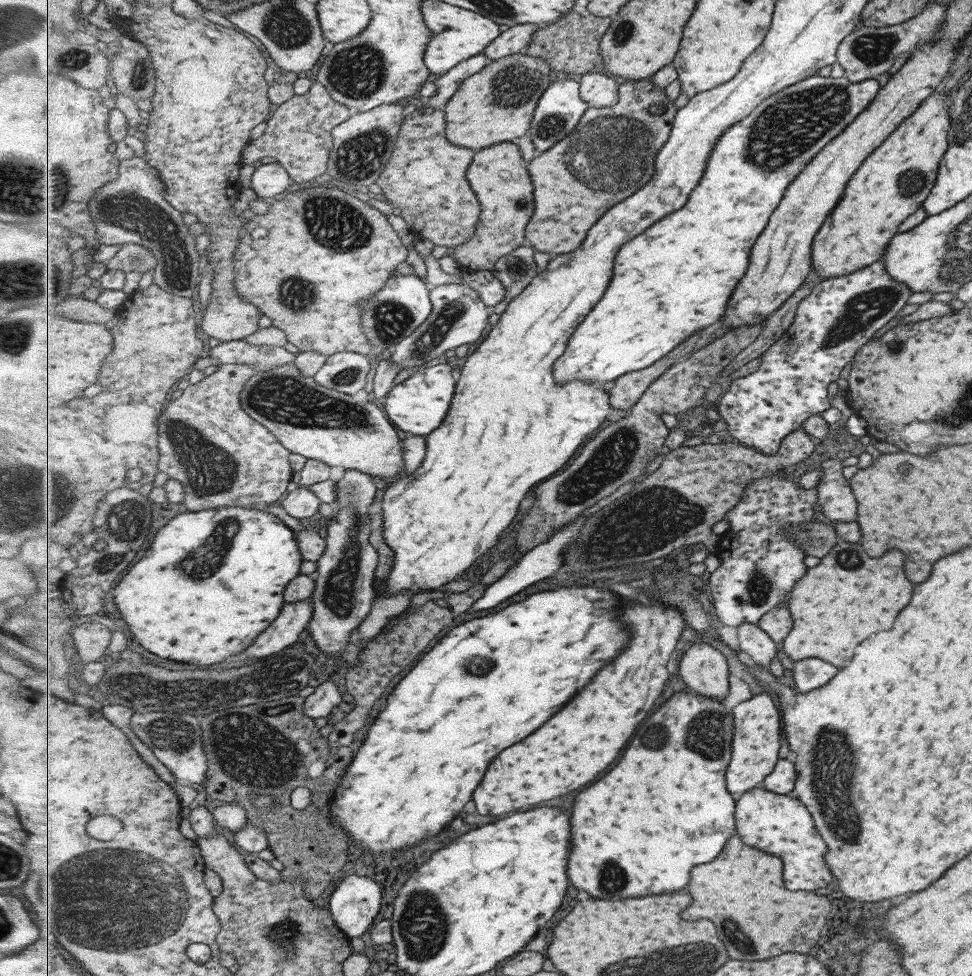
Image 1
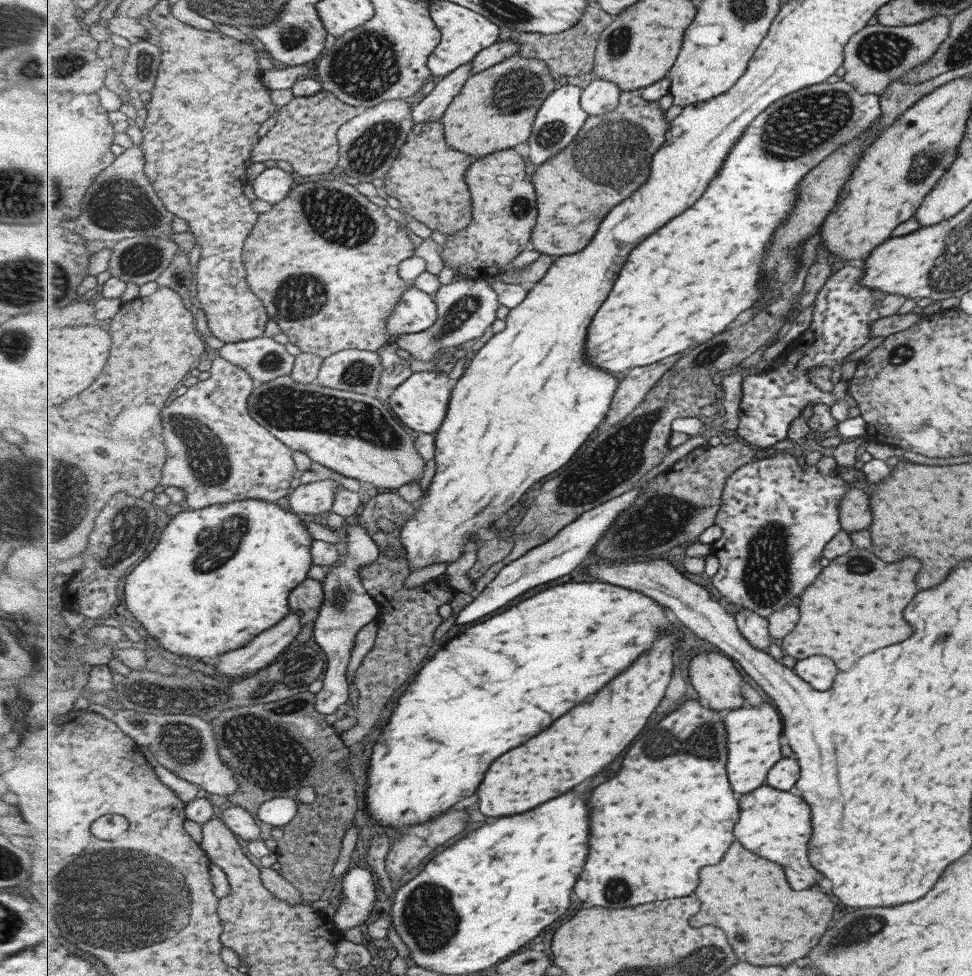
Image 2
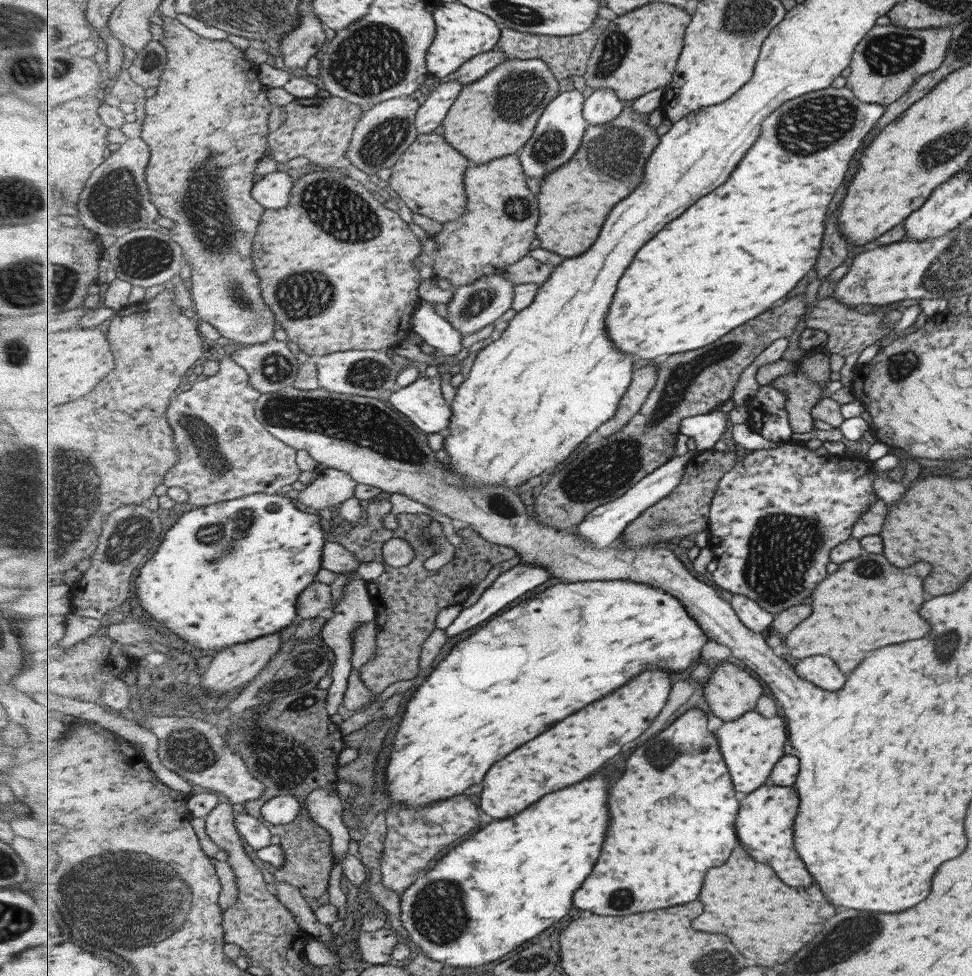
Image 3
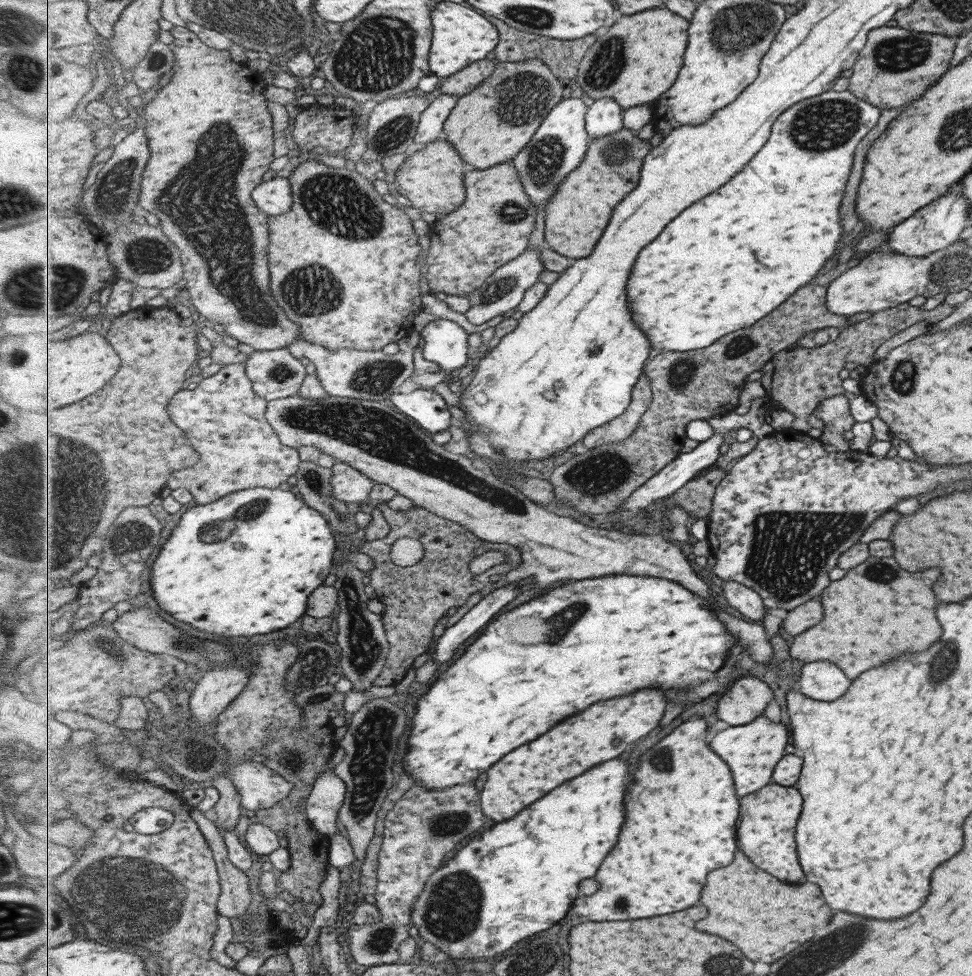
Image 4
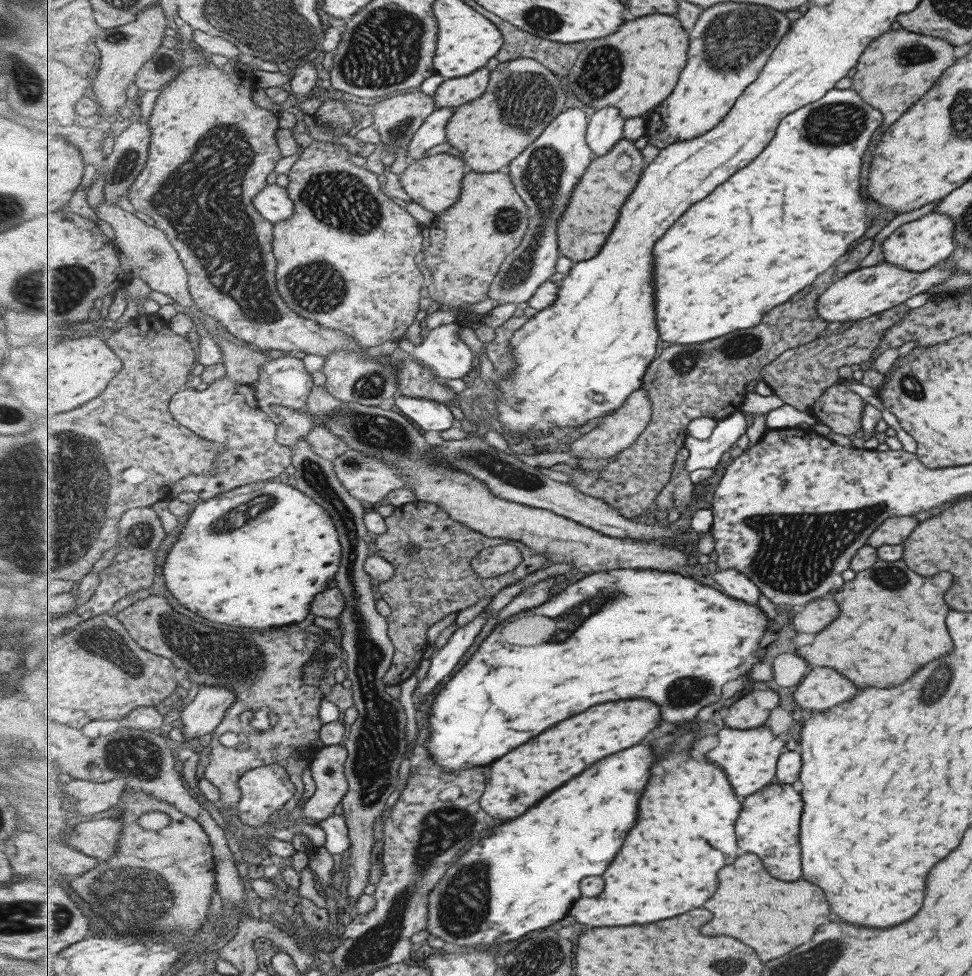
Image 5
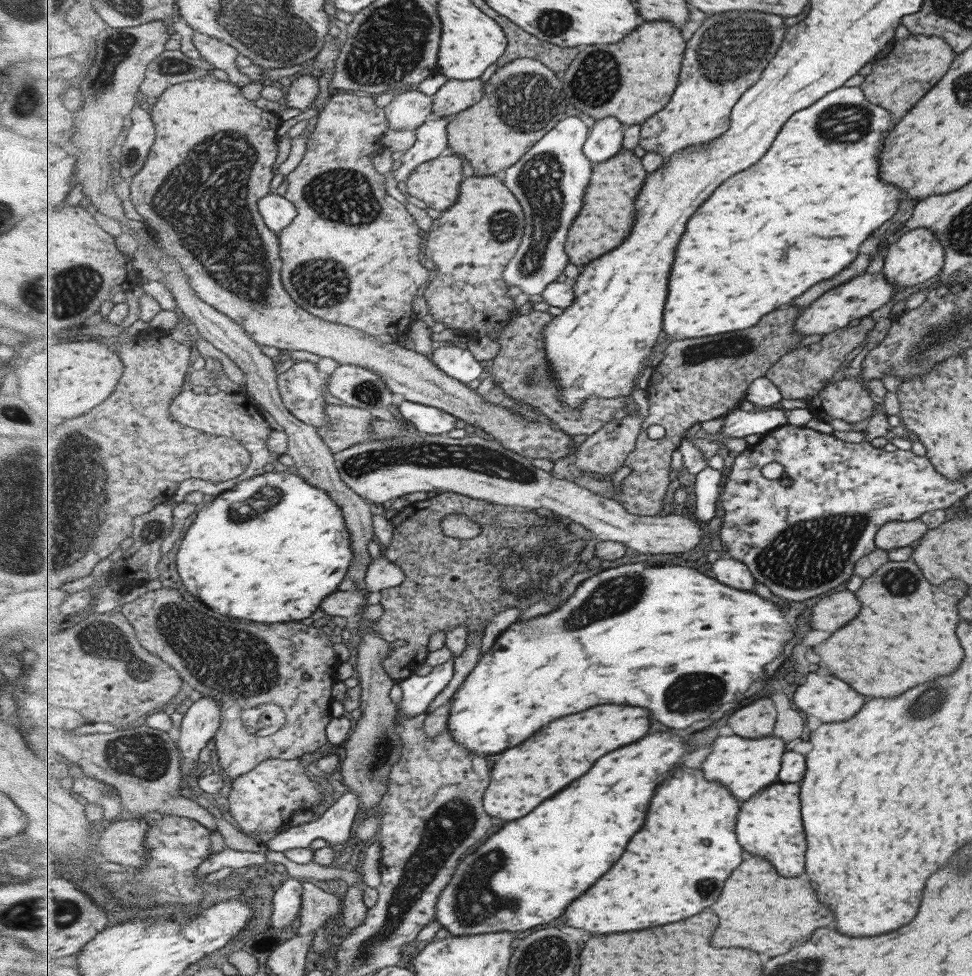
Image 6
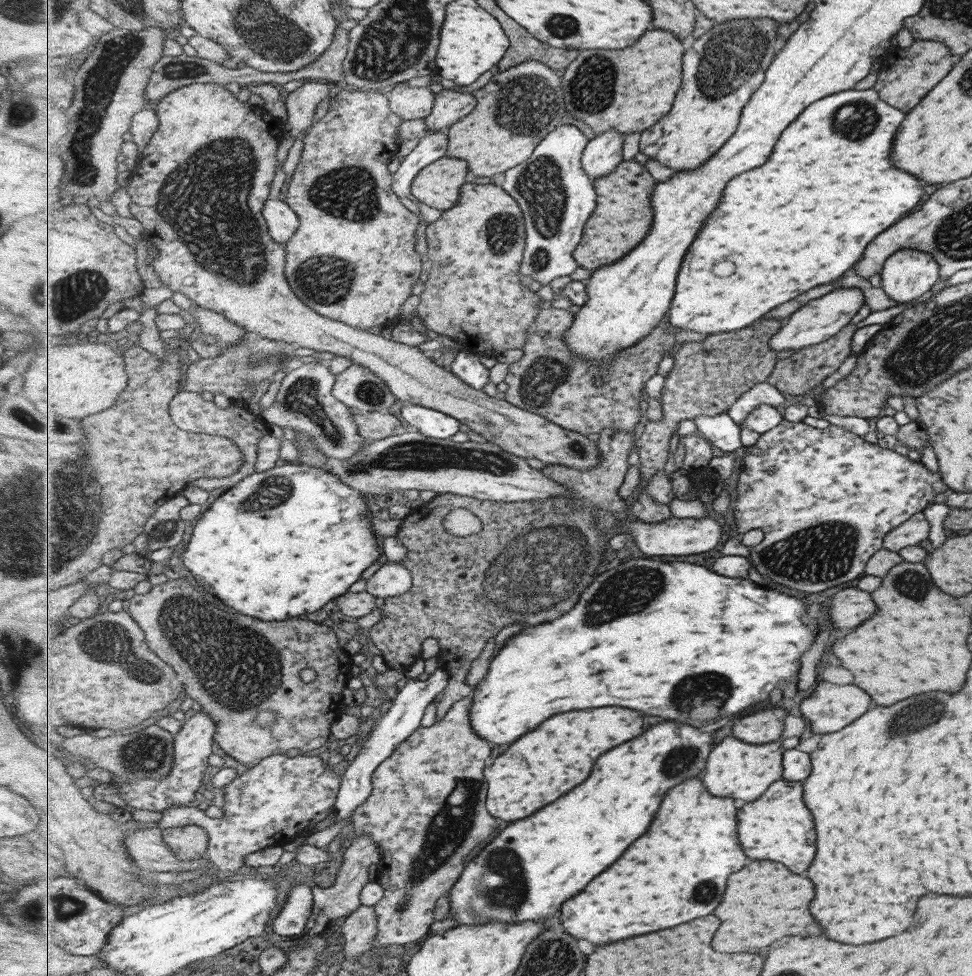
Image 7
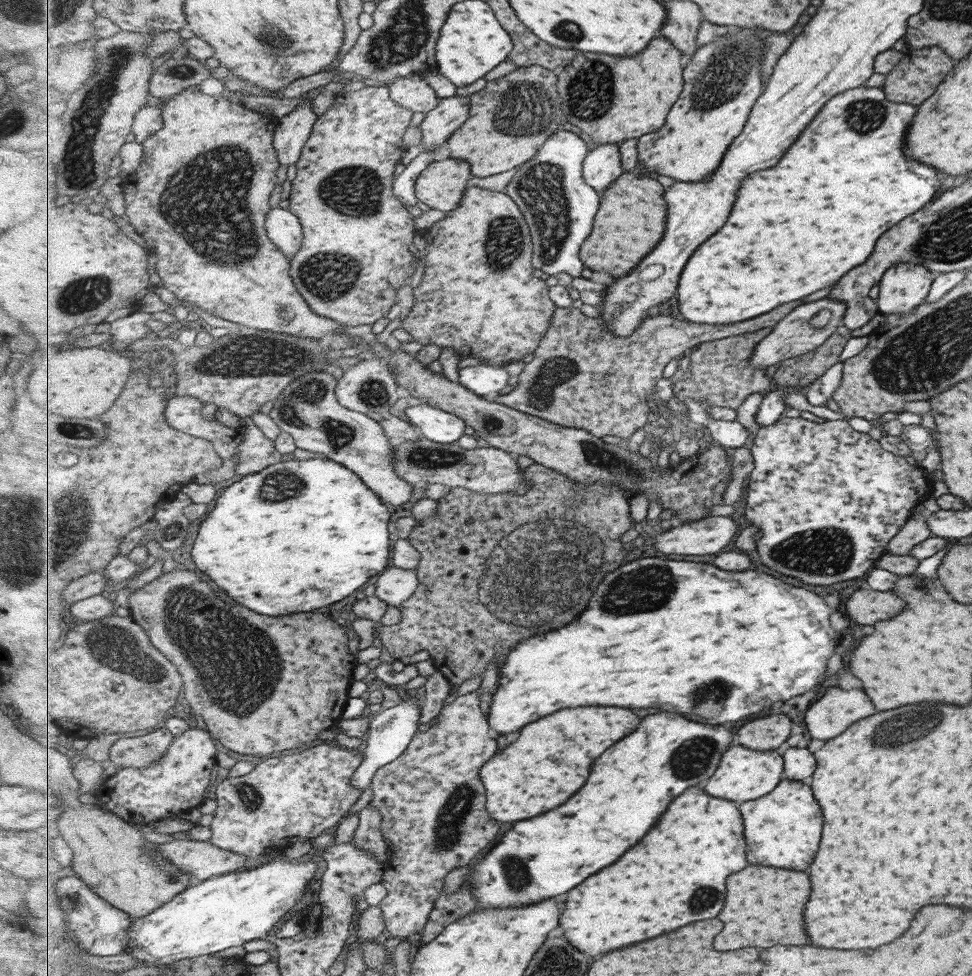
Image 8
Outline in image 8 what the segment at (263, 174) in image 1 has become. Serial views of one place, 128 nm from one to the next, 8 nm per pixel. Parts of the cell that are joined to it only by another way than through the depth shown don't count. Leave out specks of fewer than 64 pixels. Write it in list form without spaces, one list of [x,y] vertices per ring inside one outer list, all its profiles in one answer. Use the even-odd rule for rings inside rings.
[[[273,207],[269,210],[267,230],[269,238],[292,259],[303,246],[303,226],[300,218],[289,208]]]

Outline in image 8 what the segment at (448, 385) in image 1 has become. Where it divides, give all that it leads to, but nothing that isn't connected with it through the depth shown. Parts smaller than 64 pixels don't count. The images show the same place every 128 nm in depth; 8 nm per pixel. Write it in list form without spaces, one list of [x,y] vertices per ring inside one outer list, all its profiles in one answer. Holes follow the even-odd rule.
[[[423,403],[410,406],[405,410],[405,414],[410,423],[420,428],[424,438],[441,445],[453,445],[461,436],[465,436],[465,419],[441,408]]]

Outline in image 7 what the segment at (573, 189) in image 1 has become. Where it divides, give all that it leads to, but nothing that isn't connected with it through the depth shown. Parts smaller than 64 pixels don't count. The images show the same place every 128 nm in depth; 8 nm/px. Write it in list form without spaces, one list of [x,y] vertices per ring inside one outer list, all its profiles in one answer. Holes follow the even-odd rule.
[[[637,159],[623,160],[619,168],[615,168],[615,172],[597,178],[594,182],[599,210],[593,216],[593,222],[589,222],[585,242],[581,242],[581,246],[577,246],[577,250],[573,252],[580,267],[593,272],[619,262],[649,236],[655,222],[651,196],[659,184]]]

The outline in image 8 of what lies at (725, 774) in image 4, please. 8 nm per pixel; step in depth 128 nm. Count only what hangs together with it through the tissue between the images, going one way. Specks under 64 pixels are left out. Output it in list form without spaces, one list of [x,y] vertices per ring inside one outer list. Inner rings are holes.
[[[693,788],[689,794],[677,798],[677,802],[669,806],[669,814],[661,820],[663,822],[649,832],[649,838],[645,838],[641,846],[629,850],[621,862],[597,872],[589,882],[585,882],[585,886],[581,884],[577,890],[568,892],[569,906],[563,907],[561,916],[565,918],[561,918],[560,926],[564,929],[563,935],[577,946],[577,950],[591,956],[603,956],[649,938],[657,938],[661,936],[661,930],[663,934],[673,932],[691,922],[717,918],[721,914],[727,898],[727,878],[749,866],[739,806],[729,800],[713,798],[701,788]]]

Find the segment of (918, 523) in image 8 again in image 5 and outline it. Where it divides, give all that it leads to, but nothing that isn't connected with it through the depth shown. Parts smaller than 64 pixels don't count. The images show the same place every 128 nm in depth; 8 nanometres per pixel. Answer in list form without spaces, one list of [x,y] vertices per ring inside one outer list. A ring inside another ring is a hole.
[[[891,516],[884,520],[869,534],[868,544],[872,547],[883,546],[887,544],[900,544],[907,539],[911,530],[915,528],[917,520],[909,516]]]

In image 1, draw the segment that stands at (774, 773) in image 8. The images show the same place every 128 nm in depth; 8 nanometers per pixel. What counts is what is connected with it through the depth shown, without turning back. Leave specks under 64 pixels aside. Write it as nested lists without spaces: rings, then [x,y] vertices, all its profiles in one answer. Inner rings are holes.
[[[767,693],[754,695],[751,700],[738,704],[733,710],[735,718],[735,742],[733,742],[733,762],[729,764],[729,792],[745,794],[776,770],[781,756],[781,714],[777,704]]]

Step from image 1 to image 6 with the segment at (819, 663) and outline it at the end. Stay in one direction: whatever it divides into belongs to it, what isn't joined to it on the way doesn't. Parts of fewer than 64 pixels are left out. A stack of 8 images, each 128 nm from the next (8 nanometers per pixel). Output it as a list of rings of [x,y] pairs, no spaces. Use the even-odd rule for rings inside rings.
[[[808,672],[805,682],[798,686],[793,695],[794,704],[812,723],[843,722],[853,717],[853,714],[863,706],[865,696],[853,692],[845,682],[835,676],[821,676],[817,672]]]

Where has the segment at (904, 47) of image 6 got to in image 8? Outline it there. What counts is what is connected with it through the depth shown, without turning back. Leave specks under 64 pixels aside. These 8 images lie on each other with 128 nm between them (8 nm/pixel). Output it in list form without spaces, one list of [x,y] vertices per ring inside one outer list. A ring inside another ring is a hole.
[[[927,46],[920,50],[909,50],[903,54],[901,60],[885,74],[885,80],[881,88],[885,91],[885,99],[896,103],[909,103],[913,106],[921,104],[928,96],[933,94],[936,86],[943,80],[956,63],[954,59],[945,55],[937,46]]]

